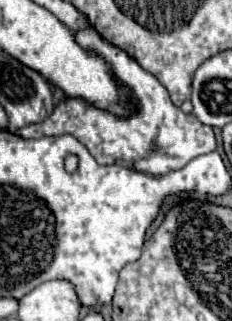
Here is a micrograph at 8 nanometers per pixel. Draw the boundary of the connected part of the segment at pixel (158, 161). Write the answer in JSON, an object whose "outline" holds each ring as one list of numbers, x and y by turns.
{"outline":[[92,27,80,29,74,33,76,43,90,53,100,55,112,69,114,79,120,83,122,89,128,89,132,101,126,103,126,115,114,115,96,105,80,99,80,97,66,97,60,101,52,115,46,121,36,123,34,127,18,129,16,133,24,139,38,139,38,137,58,137,58,135,72,135,76,137,90,155,100,165,122,165,128,169,136,169,142,173,150,173,154,177,166,175,170,171,182,169,190,159,210,153,216,149,216,137,210,125,200,123,192,113,182,113,168,97,168,91,160,85,160,81,144,71,130,55,122,49,114,47,112,43,104,41]]}

